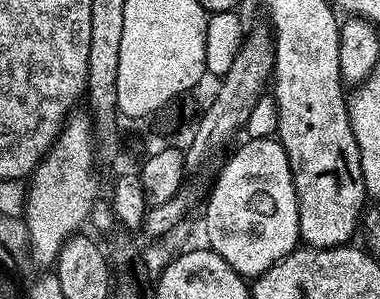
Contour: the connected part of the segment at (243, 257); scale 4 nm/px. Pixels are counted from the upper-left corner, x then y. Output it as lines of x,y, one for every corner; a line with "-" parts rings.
275,137
272,138
252,138
249,142
244,142
232,155
228,158
228,163
220,170
220,175
216,178
216,183
212,186
212,195
208,198
208,207
204,210
204,234
208,237
207,245
215,250
218,256
222,256
222,260
226,260
226,264
230,264
230,268
234,268
239,274
244,275
245,279
255,280
260,275
272,267
275,262
280,262
284,257
293,250
297,249
300,242
300,225
298,224
298,196
294,188
294,180
292,179
292,169
290,168
290,160
286,156
284,146

